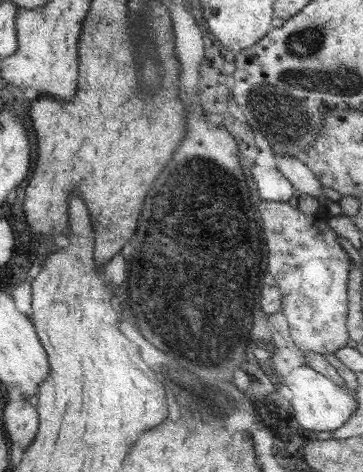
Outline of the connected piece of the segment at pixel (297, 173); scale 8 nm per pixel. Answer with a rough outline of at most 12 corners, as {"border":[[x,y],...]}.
{"border":[[275,154],[279,170],[301,194],[317,198],[329,216],[341,206],[324,195],[301,158]]}

